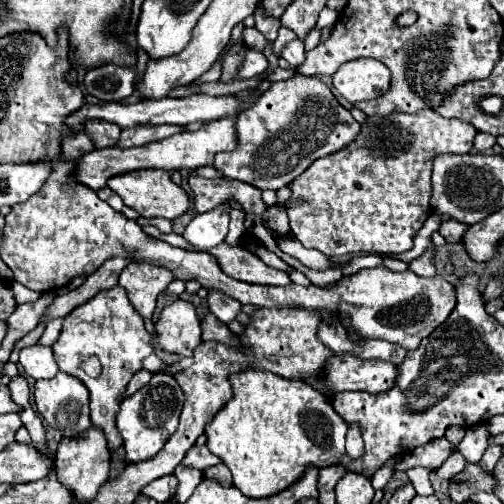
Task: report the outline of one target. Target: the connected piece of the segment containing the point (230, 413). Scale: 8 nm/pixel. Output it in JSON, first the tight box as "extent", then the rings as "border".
{"extent":[205,370,345,498],"border":[[[245,370],[231,376],[233,400],[217,412],[213,422],[205,428],[209,450],[221,458],[221,462],[231,470],[233,484],[249,498],[267,498],[279,494],[293,486],[305,472],[307,466],[327,468],[341,462],[345,454],[345,420],[333,410],[327,396],[301,384],[299,380],[285,380],[271,372]]]}

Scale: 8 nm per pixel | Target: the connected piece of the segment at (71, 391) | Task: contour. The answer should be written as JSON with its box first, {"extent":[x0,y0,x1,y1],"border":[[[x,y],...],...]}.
{"extent":[35,372,91,438],"border":[[[57,372],[55,378],[49,380],[37,380],[35,382],[35,404],[41,414],[41,418],[55,430],[59,430],[63,436],[71,438],[83,432],[91,426],[89,420],[89,392],[81,380],[73,376],[65,376],[63,372]]]}

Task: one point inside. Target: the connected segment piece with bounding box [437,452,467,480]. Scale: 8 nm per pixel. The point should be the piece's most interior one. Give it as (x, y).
(456, 463)

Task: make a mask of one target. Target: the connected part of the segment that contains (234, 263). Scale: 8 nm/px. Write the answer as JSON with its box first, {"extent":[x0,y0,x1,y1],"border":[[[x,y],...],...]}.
{"extent":[207,242,291,286],"border":[[[221,242],[217,248],[209,248],[207,252],[217,260],[219,268],[235,280],[263,286],[287,286],[291,282],[283,270],[275,270],[263,264],[243,246],[229,246],[227,242]]]}

